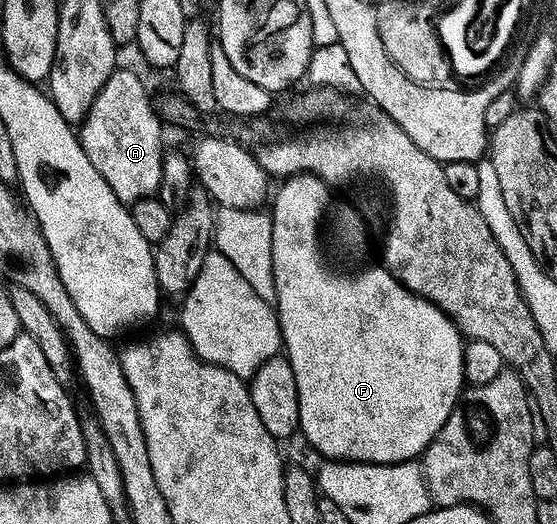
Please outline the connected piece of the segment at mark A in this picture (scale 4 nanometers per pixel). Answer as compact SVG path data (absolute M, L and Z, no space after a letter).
M117 68L109 80L105 80L101 92L97 92L77 133L93 168L105 176L105 184L113 188L124 204L130 204L152 197L159 189L165 155L163 128L160 115L155 115L147 99L142 80L131 70Z

